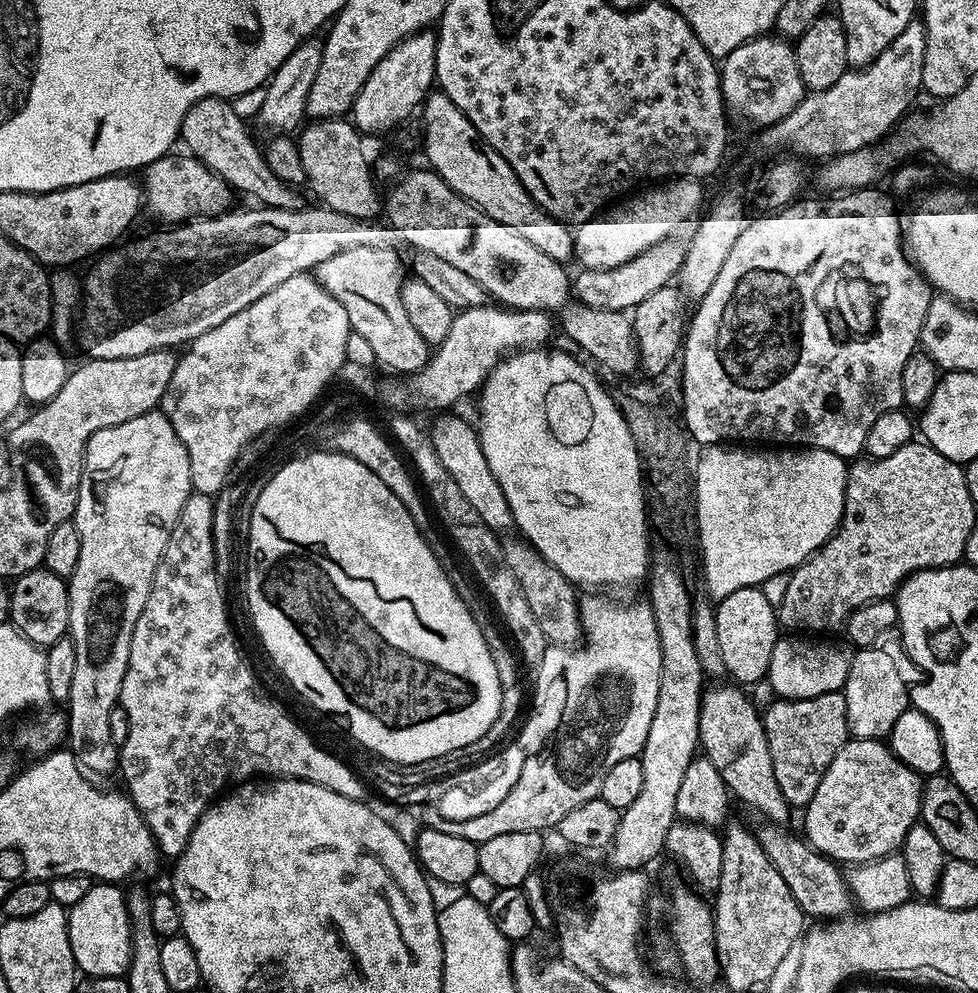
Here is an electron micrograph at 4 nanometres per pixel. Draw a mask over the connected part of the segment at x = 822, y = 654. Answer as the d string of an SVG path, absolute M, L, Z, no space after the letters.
M788 634L785 637L785 640L784 637L777 639L766 677L777 697L801 700L843 689L852 665L849 653L832 644L823 644L820 638L805 638L800 634Z

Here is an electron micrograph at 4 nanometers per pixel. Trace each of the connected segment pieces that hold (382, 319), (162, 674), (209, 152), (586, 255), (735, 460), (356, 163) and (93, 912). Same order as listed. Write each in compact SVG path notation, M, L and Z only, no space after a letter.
M354 246L354 250L344 250L342 254L334 254L334 258L326 258L326 262L314 270L314 275L335 300L342 302L351 331L369 340L381 365L384 363L396 372L415 374L428 365L430 346L422 334L414 330L406 306L402 304L400 291L406 279L406 264L400 261L396 251L395 247Z
M193 492L186 498L182 510L178 514L178 522L174 522L174 530L170 530L170 542L166 542L166 550L162 550L162 558L156 567L154 582L150 586L150 598L146 598L146 606L134 626L134 634L130 638L130 662L126 666L126 678L122 678L119 707L126 710L128 719L128 737L118 748L118 772L124 775L123 787L126 795L134 802L134 806L142 814L146 826L156 839L156 846L161 857L175 858L186 850L190 842L190 834L194 826L202 818L209 804L213 803L225 790L239 786L253 778L287 778L289 780L305 780L318 786L329 786L327 747L319 748L312 741L308 732L303 732L294 721L288 717L288 712L276 700L268 697L268 692L256 681L256 676L244 665L240 657L240 648L236 645L236 636L232 633L232 624L228 621L228 608L224 605L224 592L220 573L216 570L216 537L214 535L214 510L216 504L213 497Z
M207 96L194 106L190 106L184 115L180 127L179 139L189 153L200 160L214 174L218 174L237 193L245 192L253 196L253 201L259 202L265 208L281 208L282 210L298 210L302 200L293 185L282 182L270 170L264 160L264 152L256 145L254 137L248 133L249 125L238 114L234 114L231 103L218 96Z
M672 178L663 186L653 187L656 188L653 192L640 192L632 197L629 195L623 203L616 206L621 208L611 209L612 216L593 216L575 229L575 259L580 259L584 263L583 267L588 270L617 268L635 256L641 256L646 250L661 247L665 243L664 236L670 235L679 224L686 223L692 215L695 217L701 211L699 208L704 200L704 188L700 184L703 183L696 178Z
M709 444L701 451L704 453L696 460L696 472L694 468L695 535L698 540L700 536L700 556L704 559L704 584L708 587L709 594L713 596L711 599L716 602L734 594L734 590L755 588L762 585L766 582L766 578L774 578L774 574L791 573L792 569L809 560L836 533L836 527L840 525L840 519L844 513L849 469L845 457L830 454L830 450L818 450L817 448L780 446L775 450L764 450L768 452L751 452L748 448L751 447Z
M348 118L312 120L298 136L306 184L320 199L317 201L338 214L372 222L379 217L376 215L381 215L382 196L376 193L377 181L373 173L364 172L364 144L360 140L363 140L361 133L357 132L356 125Z
M112 882L93 883L90 890L74 907L67 909L70 950L74 954L77 969L85 977L124 976L132 961L132 920L128 917L128 901L123 887Z

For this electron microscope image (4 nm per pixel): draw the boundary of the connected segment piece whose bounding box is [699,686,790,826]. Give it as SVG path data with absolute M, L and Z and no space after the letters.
M743 687L712 688L705 691L700 702L700 743L703 755L714 762L722 782L733 797L736 796L748 808L753 808L765 821L783 825L790 813L790 805L778 790L778 778L774 778L774 762L770 762L770 746L766 742L764 721L757 705Z

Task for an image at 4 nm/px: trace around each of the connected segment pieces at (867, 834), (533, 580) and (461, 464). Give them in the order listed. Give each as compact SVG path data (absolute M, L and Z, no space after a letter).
M849 738L842 750L834 754L834 762L830 762L826 774L822 774L822 782L818 782L814 798L810 798L810 802L803 809L803 835L817 852L840 866L865 864L899 853L903 849L906 834L921 819L921 789L922 777L910 770L910 766L903 764L884 740Z
M515 539L503 541L504 561L509 570L518 578L526 594L526 602L530 602L530 611L533 612L534 619L538 621L538 630L542 630L549 645L572 643L575 645L582 636L580 600L578 595L576 596L577 585L571 584L561 572L554 570L554 566L550 566L550 562L546 562L546 558L542 558L542 554L538 554L538 550L533 548L527 540Z
M440 414L430 427L432 445L441 460L442 466L454 478L458 490L462 490L466 502L478 510L478 518L486 522L486 526L497 534L504 534L507 528L513 527L510 502L506 502L506 494L502 494L502 486L498 486L498 478L490 470L486 462L486 454L480 445L480 434L475 427L472 428L460 416L448 416L452 414Z

